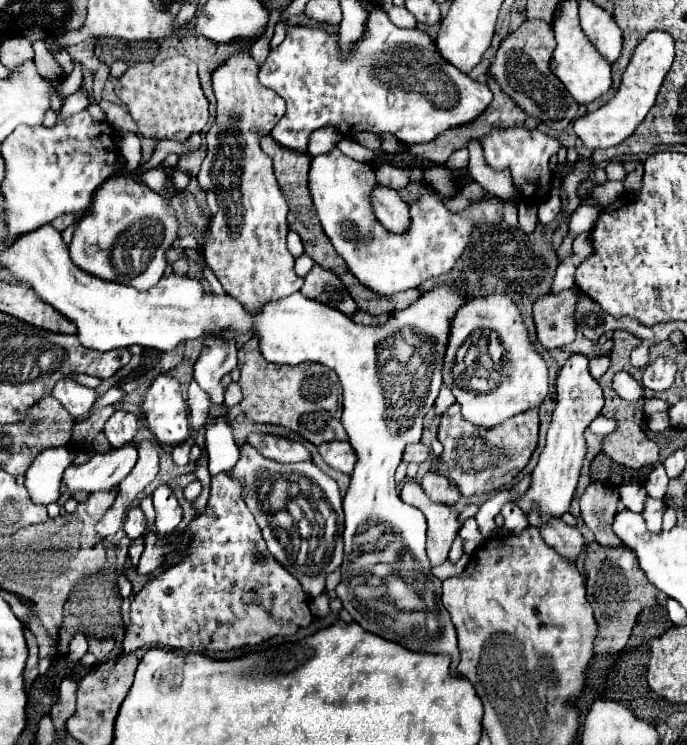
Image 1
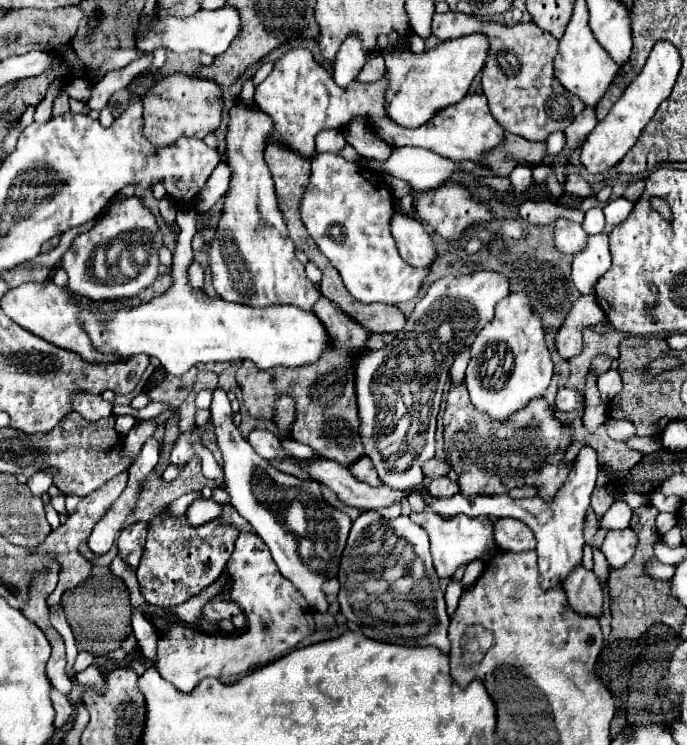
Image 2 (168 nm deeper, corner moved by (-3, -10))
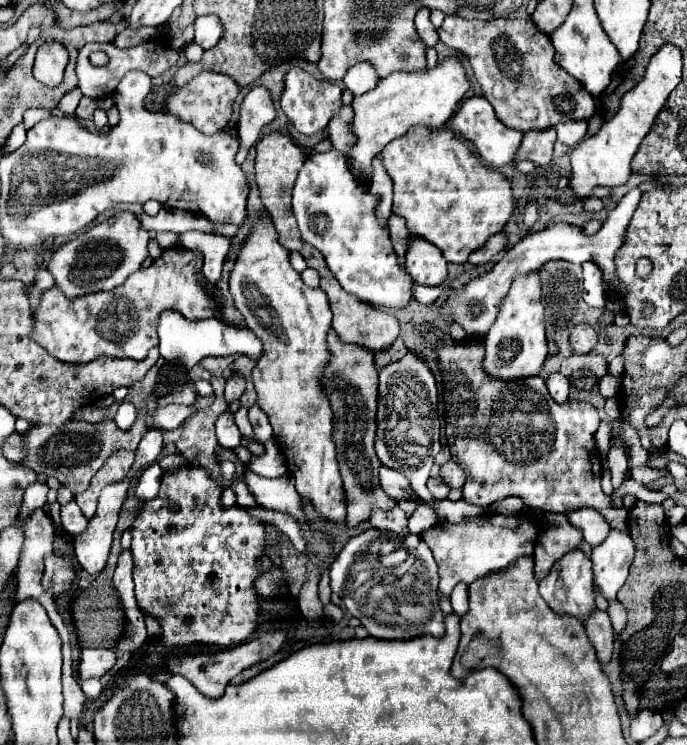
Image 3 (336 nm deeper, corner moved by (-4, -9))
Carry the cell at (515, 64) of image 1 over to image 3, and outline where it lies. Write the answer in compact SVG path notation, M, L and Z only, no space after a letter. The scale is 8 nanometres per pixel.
M447 15L439 27L439 39L469 59L485 99L509 129L543 131L565 121L591 119L595 111L593 97L553 61L551 39L529 19L469 21L459 15Z

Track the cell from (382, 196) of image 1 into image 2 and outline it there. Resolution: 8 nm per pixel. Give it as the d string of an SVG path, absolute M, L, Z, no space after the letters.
M394 214L392 216L392 236L396 240L396 248L400 256L404 258L404 262L414 268L426 268L438 256L430 234L412 216Z

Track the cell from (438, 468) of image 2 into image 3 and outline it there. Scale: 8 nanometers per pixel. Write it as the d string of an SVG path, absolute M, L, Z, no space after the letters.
M447 461L441 465L441 479L451 487L451 489L459 489L465 483L465 473L463 469L455 463L455 461Z

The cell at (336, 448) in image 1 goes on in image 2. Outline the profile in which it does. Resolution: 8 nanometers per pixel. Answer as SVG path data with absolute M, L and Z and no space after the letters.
M360 458L356 464L350 466L350 472L360 480L360 482L366 482L370 486L382 486L382 480L378 478L378 472L374 470L370 458Z

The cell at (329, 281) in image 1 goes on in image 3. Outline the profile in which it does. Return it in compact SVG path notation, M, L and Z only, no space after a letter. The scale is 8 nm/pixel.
M335 329L327 333L327 349L331 353L329 363L323 369L319 379L325 397L331 403L335 417L335 447L337 447L337 463L341 467L341 477L345 485L345 493L349 497L347 519L351 525L357 525L369 519L373 507L391 509L395 501L387 497L379 485L379 459L373 449L375 441L375 409L377 409L377 367L373 361L371 349L363 345L343 343Z

